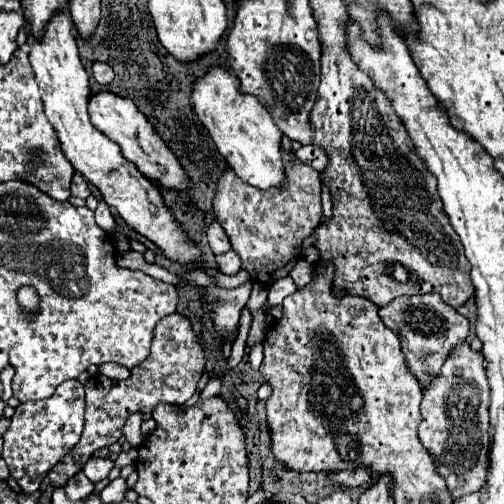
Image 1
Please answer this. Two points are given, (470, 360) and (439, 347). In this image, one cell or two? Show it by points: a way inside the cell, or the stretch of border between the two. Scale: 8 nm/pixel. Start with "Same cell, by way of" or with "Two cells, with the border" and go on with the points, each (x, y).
Two cells, with the border (424, 390), (432, 381), (432, 378), (435, 378), (436, 374), (440, 373), (451, 347), (465, 342)

